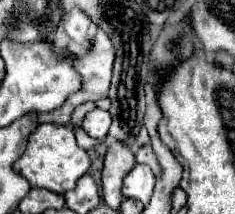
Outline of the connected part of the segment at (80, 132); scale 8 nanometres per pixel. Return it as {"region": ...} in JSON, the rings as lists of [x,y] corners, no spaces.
{"region":[[[75,127],[74,133],[76,136],[77,143],[80,147],[85,150],[89,150],[90,147],[95,145],[99,145],[104,142],[104,140],[97,140],[91,138],[83,129],[82,127]]]}

